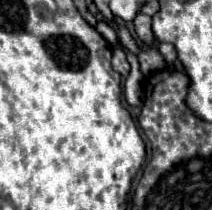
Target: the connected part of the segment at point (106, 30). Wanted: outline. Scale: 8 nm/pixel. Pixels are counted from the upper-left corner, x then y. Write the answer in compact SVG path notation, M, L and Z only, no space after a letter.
M106 20L98 22L98 24L96 24L96 30L108 40L110 45L116 46L116 44L119 43L118 36L116 36L116 30L114 30L114 26L112 26L110 22L106 22Z

